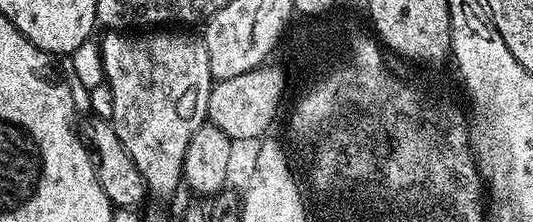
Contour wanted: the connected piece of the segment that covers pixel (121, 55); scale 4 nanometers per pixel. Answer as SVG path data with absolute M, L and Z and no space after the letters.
M153 29L148 33L109 31L100 36L105 82L115 97L115 113L111 120L119 141L127 149L131 161L139 169L148 194L169 195L183 183L181 170L191 137L209 118L209 98L214 85L204 38L184 35L181 29Z

